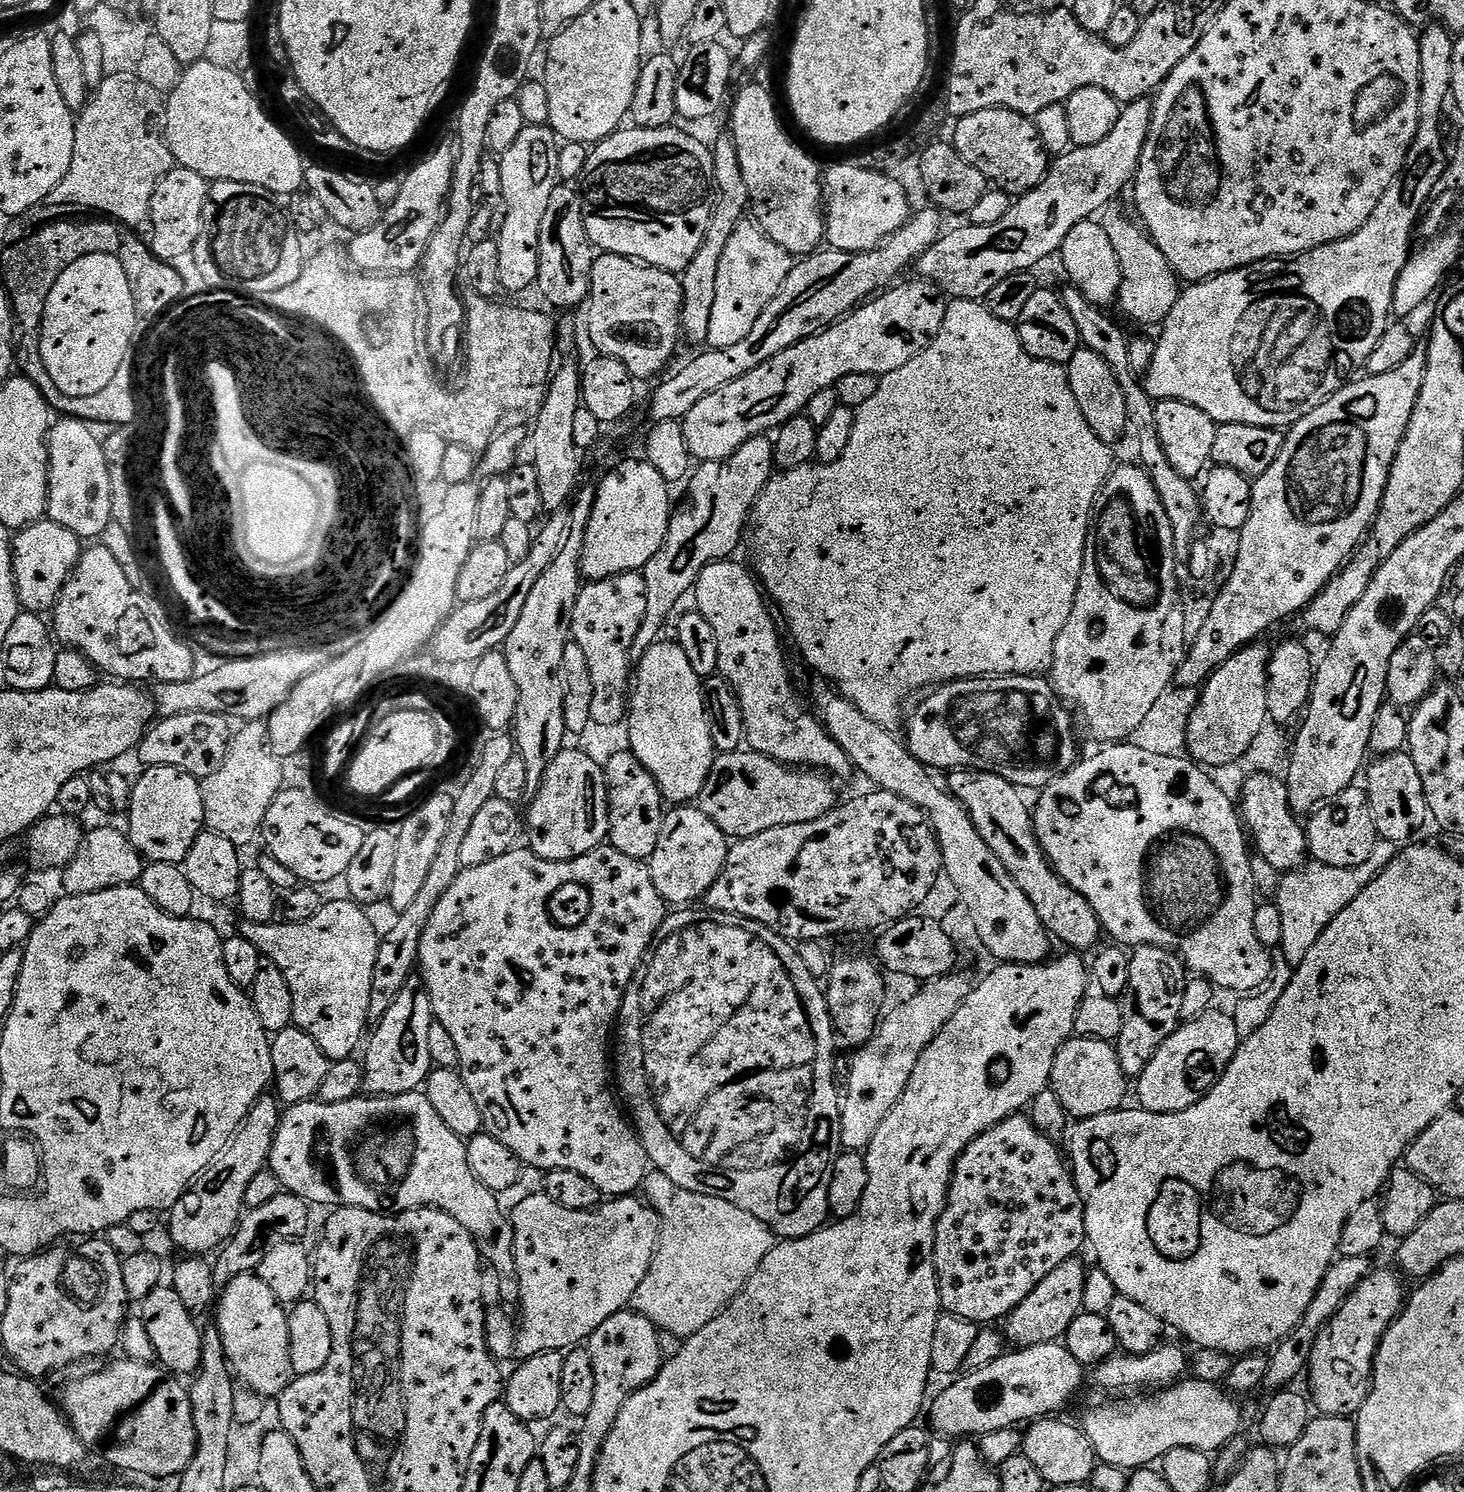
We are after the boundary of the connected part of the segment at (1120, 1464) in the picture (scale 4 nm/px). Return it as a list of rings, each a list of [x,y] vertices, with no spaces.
[[[1188,1378],[1149,1396],[1130,1408],[1098,1406],[1085,1416],[1082,1427],[1095,1448],[1099,1463],[1133,1472],[1155,1465],[1174,1449],[1190,1448],[1209,1454],[1219,1453],[1233,1437],[1241,1433],[1242,1412],[1234,1400],[1236,1398],[1215,1382]]]

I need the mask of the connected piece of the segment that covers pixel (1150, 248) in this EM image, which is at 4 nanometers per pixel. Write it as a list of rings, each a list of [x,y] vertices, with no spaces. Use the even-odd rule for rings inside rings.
[[[1116,206],[1107,209],[1101,219],[1101,224],[1109,235],[1110,242],[1113,243],[1114,254],[1118,254],[1122,266],[1122,286],[1119,290],[1118,306],[1136,323],[1157,327],[1174,308],[1174,303],[1181,294],[1182,284],[1151,237],[1135,219],[1132,220],[1116,209]]]

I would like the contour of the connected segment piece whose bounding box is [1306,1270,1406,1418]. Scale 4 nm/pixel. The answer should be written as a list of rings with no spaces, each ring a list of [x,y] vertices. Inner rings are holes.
[[[1369,1271],[1366,1279],[1348,1295],[1346,1302],[1342,1302],[1338,1314],[1325,1324],[1322,1334],[1318,1334],[1314,1354],[1310,1354],[1306,1381],[1311,1403],[1319,1415],[1352,1418],[1366,1402],[1372,1389],[1376,1352],[1386,1330],[1403,1312],[1406,1303],[1405,1281],[1393,1272]]]

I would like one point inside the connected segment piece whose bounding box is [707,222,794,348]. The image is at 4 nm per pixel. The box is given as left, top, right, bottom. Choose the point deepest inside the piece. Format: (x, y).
(754, 268)

